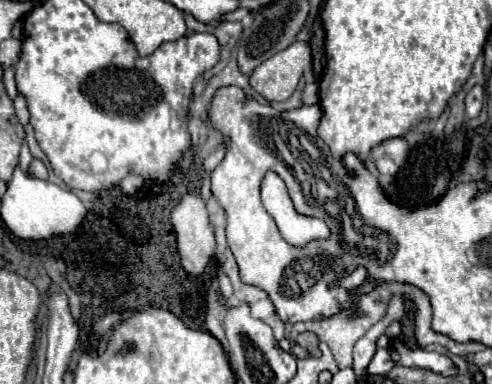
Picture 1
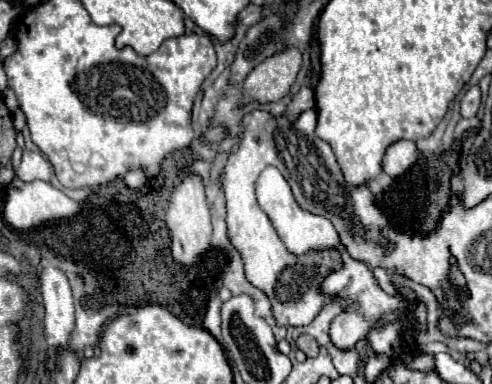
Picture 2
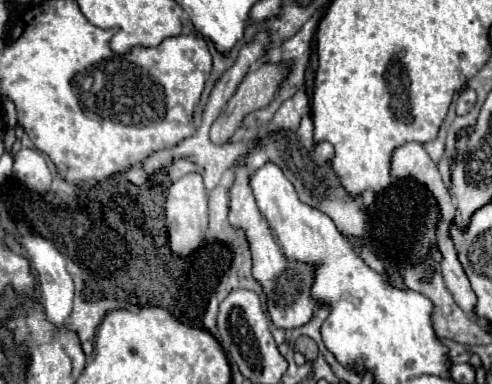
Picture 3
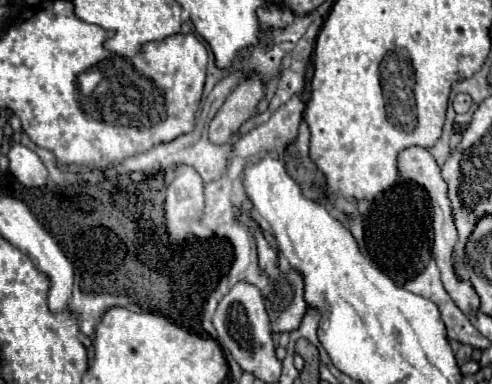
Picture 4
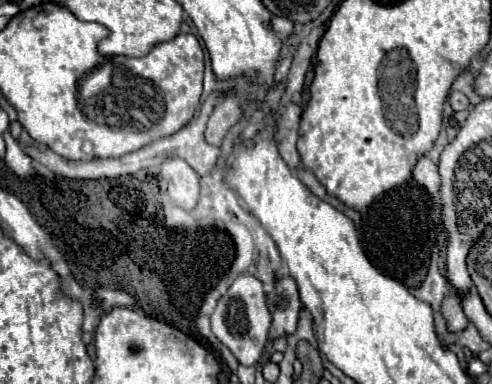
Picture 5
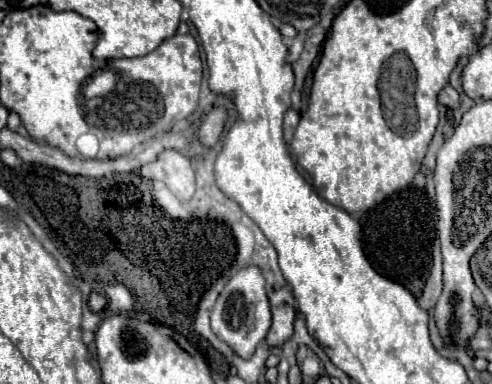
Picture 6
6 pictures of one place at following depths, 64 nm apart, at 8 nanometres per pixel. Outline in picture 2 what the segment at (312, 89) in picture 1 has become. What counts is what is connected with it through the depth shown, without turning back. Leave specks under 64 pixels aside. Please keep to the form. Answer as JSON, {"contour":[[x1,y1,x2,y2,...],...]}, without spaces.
{"contour":[[304,84,302,88,300,88,300,92,294,96,294,100,292,100,292,104,288,106,288,110,284,112,290,120,294,120,302,110,308,110,308,108,314,108,316,106,316,102,314,102,314,90,308,86,308,84]]}

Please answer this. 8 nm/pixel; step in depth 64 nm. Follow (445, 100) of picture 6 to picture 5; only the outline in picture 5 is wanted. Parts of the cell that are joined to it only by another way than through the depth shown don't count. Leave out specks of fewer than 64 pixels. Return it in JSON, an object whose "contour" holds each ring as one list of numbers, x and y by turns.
{"contour":[[452,90,452,92,450,92,450,104,452,104,452,108,454,108,456,112,460,112,460,110,466,110,470,102,468,102,468,98,466,98,462,92]]}

